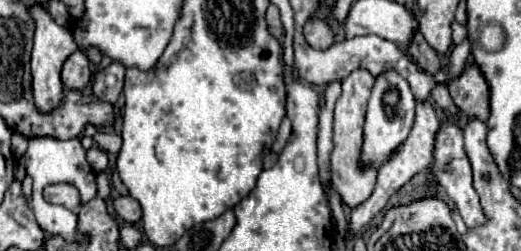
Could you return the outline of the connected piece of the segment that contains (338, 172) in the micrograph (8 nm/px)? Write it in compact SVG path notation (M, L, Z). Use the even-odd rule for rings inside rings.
M353 71L353 75L345 77L341 81L343 93L335 103L335 121L333 121L333 155L331 155L331 175L333 175L333 189L341 197L341 201L355 209L363 201L369 199L369 195L375 189L377 179L377 167L363 167L361 165L361 145L363 145L363 123L365 123L365 109L369 101L371 87L375 83L375 77L365 71Z

